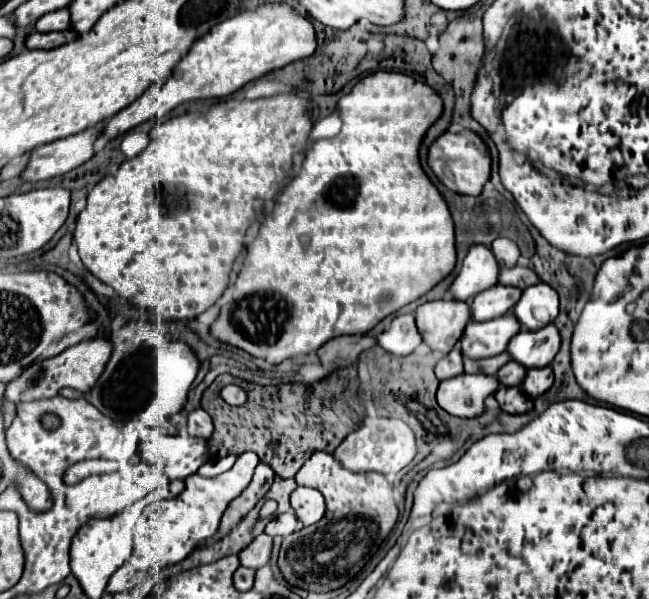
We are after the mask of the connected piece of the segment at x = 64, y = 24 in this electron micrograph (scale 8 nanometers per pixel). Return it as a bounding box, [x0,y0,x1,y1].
[37,9,71,31]

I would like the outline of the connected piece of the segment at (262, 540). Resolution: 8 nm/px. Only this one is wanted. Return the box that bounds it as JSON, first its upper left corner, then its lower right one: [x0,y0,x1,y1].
[239,533,273,569]

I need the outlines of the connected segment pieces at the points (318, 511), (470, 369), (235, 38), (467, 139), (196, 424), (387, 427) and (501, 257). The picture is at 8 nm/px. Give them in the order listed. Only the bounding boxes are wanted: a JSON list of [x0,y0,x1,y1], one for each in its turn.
[[291,487,325,525],[465,353,511,375],[99,5,315,141],[427,131,491,195],[187,407,214,439],[335,417,417,473],[491,239,519,267]]

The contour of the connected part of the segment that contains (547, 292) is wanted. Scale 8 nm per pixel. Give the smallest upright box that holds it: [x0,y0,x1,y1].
[513,283,559,329]

